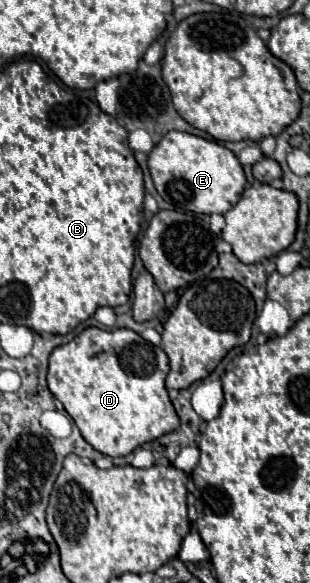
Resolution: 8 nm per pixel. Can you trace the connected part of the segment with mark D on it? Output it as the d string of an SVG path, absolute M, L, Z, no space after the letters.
M92 326L92 328L86 328L84 332L80 332L72 342L68 342L68 344L64 344L64 346L58 346L58 348L50 354L48 388L50 388L50 392L64 404L66 412L74 418L74 422L76 422L76 426L80 428L80 434L84 436L84 440L86 440L88 444L92 444L98 452L102 452L102 454L114 458L114 456L126 456L126 454L130 454L132 450L136 450L138 446L142 446L142 444L146 444L146 442L152 442L152 440L156 440L156 438L160 438L160 436L164 436L164 434L168 434L168 432L172 432L172 430L176 430L176 428L180 426L180 418L178 418L178 414L176 414L176 410L174 410L174 406L172 406L172 402L170 402L170 398L168 398L166 386L164 386L166 374L168 374L168 356L164 354L164 350L162 350L160 346L152 346L152 344L146 342L140 334L136 334L134 330L128 330L128 328L118 328L118 330L108 332L108 330L100 330L100 328L94 328L94 326Z

